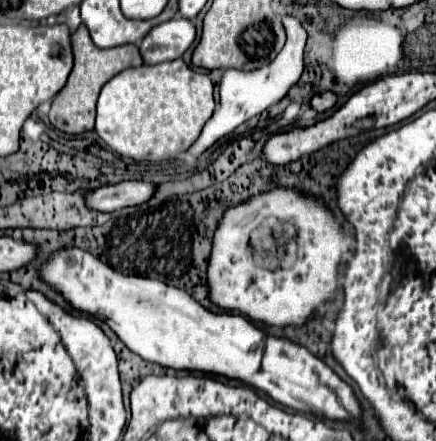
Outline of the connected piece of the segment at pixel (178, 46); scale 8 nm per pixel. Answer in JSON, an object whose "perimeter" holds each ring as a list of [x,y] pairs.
{"perimeter":[[[171,18],[155,26],[141,42],[141,56],[145,64],[161,64],[181,58],[195,40],[195,24],[185,18]]]}

